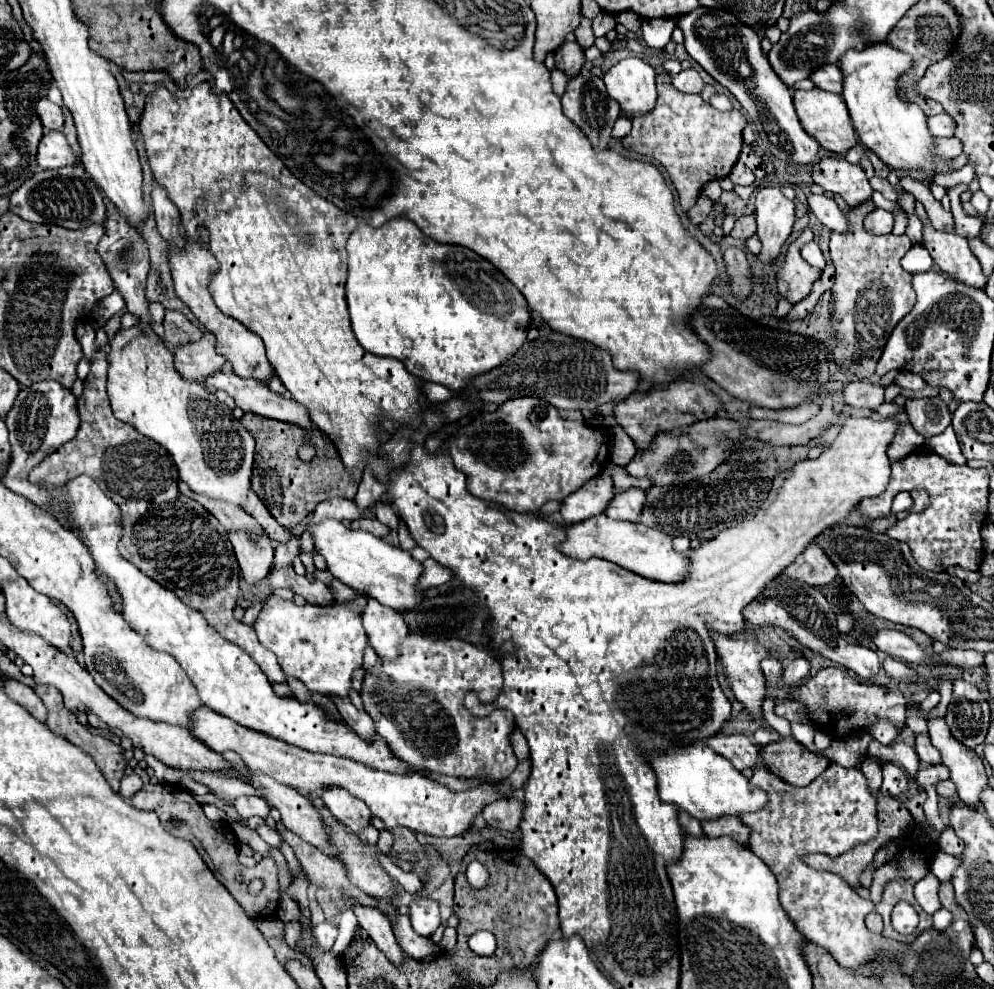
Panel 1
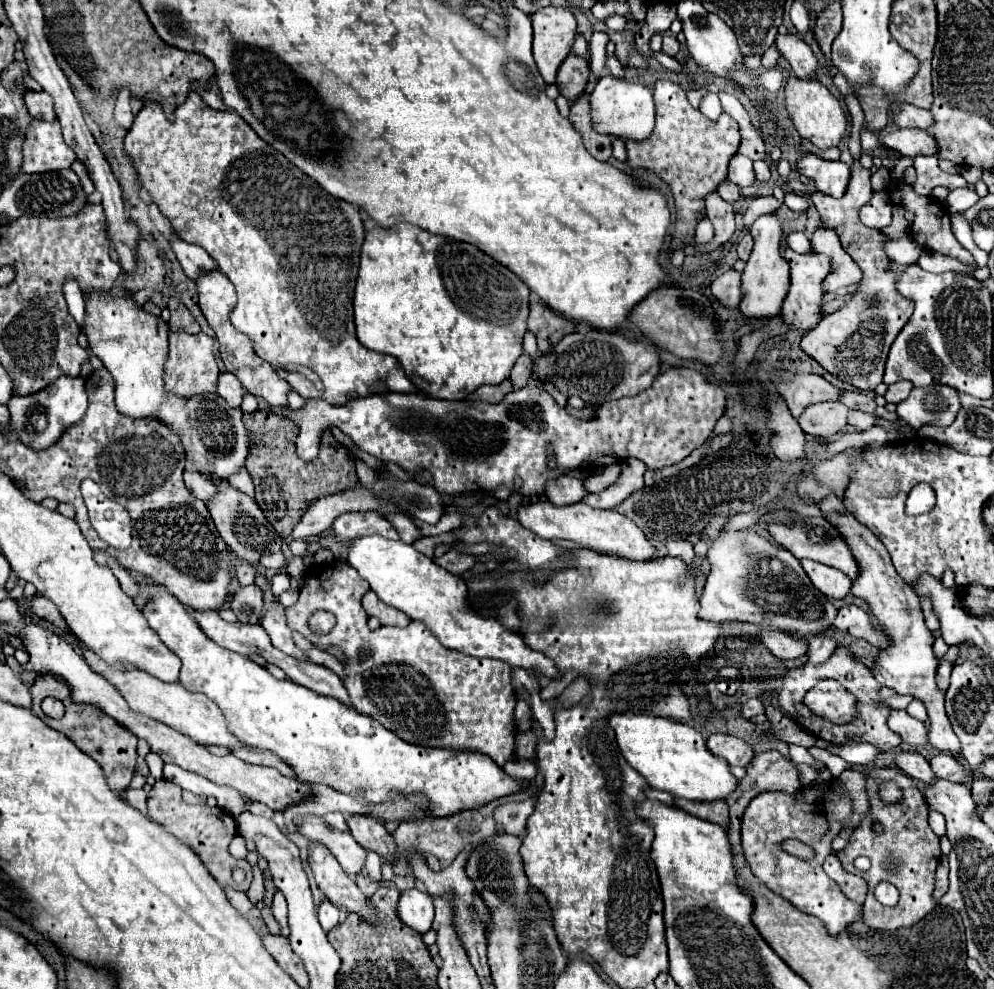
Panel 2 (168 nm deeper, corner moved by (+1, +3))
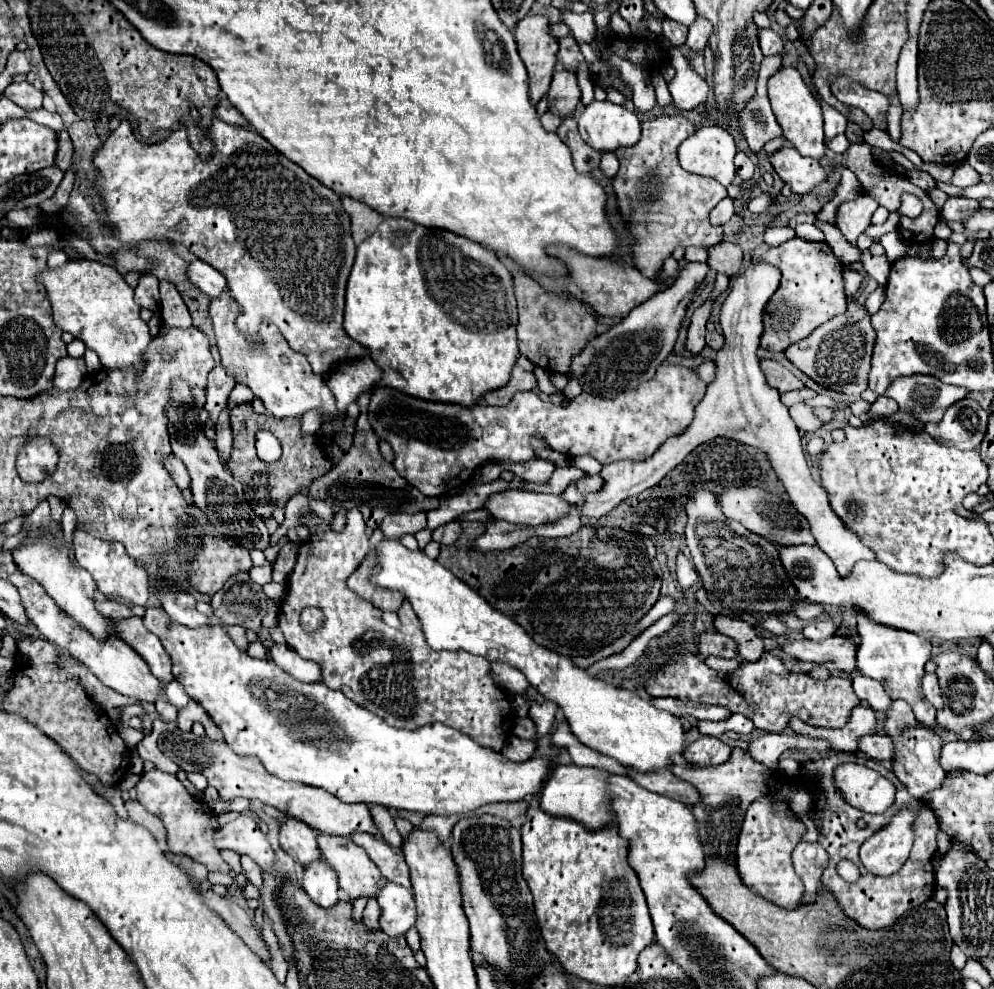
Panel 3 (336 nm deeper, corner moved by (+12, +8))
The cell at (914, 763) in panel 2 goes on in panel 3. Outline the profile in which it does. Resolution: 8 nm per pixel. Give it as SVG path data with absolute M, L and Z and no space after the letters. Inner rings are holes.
M873 734L869 738L861 738L861 752L865 752L869 758L879 762L891 762L895 758L895 746L889 736Z

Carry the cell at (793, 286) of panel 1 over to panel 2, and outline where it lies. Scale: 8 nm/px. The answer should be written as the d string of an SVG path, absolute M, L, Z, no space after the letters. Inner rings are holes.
M786 249L784 251L784 259L788 261L790 269L792 269L792 285L790 285L790 291L784 299L784 305L782 305L782 313L780 317L784 319L784 323L790 327L790 329L796 329L796 331L802 331L802 333L808 333L810 329L814 329L820 319L822 319L822 297L824 297L824 279L826 275L830 275L832 271L832 261L830 257L826 255L820 255L820 253L794 253L792 249Z

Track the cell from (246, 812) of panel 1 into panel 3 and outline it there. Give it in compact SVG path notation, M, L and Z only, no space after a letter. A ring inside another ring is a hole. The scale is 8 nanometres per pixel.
M159 718L153 721L153 730L151 734L147 734L139 744L137 744L137 750L139 750L139 756L143 760L151 760L155 764L155 768L167 772L167 774L177 774L179 772L179 766L169 760L167 756L163 756L163 752L159 750L158 737L161 732L166 730L166 725Z

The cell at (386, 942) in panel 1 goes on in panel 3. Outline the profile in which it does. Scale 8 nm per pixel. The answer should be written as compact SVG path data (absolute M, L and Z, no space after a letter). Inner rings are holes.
M285 818L281 822L279 842L281 842L281 848L303 868L323 858L317 844L317 832L305 826L305 822Z

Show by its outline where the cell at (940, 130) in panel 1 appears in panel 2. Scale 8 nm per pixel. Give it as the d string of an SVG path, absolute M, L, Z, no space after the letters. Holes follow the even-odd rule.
M904 105L896 113L896 127L898 129L904 129L904 127L926 129L930 125L932 125L932 113L928 109L918 109L914 105Z

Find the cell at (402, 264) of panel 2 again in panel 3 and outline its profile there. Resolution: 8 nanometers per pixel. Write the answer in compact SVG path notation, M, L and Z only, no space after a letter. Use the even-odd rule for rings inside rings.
M385 218L379 224L379 228L357 246L355 264L353 264L353 270L349 274L346 285L343 327L355 342L359 342L361 346L365 346L369 350L371 358L381 366L385 386L405 390L405 394L413 394L415 398L425 398L425 400L433 400L433 402L457 402L463 406L473 406L475 402L479 402L483 392L503 386L509 380L515 360L519 358L515 326L517 326L517 306L515 306L515 296L513 296L513 276L503 266L503 262L495 256L493 250L483 248L481 244L471 242L463 236L457 236L453 232L437 230L437 228L423 228L405 218Z

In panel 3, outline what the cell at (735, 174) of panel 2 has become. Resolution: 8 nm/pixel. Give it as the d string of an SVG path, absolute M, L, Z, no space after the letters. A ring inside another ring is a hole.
M705 126L679 146L679 162L685 170L711 176L723 186L735 178L735 140L725 128Z

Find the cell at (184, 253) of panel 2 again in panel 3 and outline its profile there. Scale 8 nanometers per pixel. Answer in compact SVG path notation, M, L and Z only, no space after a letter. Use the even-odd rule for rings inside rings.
M193 258L189 262L187 278L193 286L197 286L207 296L213 296L213 294L225 290L225 278L213 266L209 266L207 262L203 262L199 258Z

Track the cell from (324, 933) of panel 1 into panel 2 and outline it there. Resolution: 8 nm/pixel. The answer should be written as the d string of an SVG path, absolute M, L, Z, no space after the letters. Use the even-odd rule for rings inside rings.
M324 899L318 907L318 919L320 919L322 929L330 931L340 923L340 909L330 899Z

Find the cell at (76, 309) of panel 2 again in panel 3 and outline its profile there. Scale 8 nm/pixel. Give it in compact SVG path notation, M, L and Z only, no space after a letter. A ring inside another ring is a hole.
M53 250L51 254L49 254L49 260L47 260L47 266L49 268L61 268L61 266L65 266L67 264L67 254L63 252L63 250Z

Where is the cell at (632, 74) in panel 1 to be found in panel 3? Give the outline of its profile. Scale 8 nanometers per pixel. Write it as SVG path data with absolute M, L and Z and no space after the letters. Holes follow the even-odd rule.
M593 100L579 116L579 134L595 150L633 146L641 138L641 122L635 112L609 100Z

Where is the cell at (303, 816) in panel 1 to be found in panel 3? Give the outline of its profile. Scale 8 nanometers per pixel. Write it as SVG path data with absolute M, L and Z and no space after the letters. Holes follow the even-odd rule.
M321 834L317 836L323 858L339 876L339 886L349 894L351 900L359 896L373 896L375 886L381 878L379 868L371 862L363 848L351 842L347 836Z

